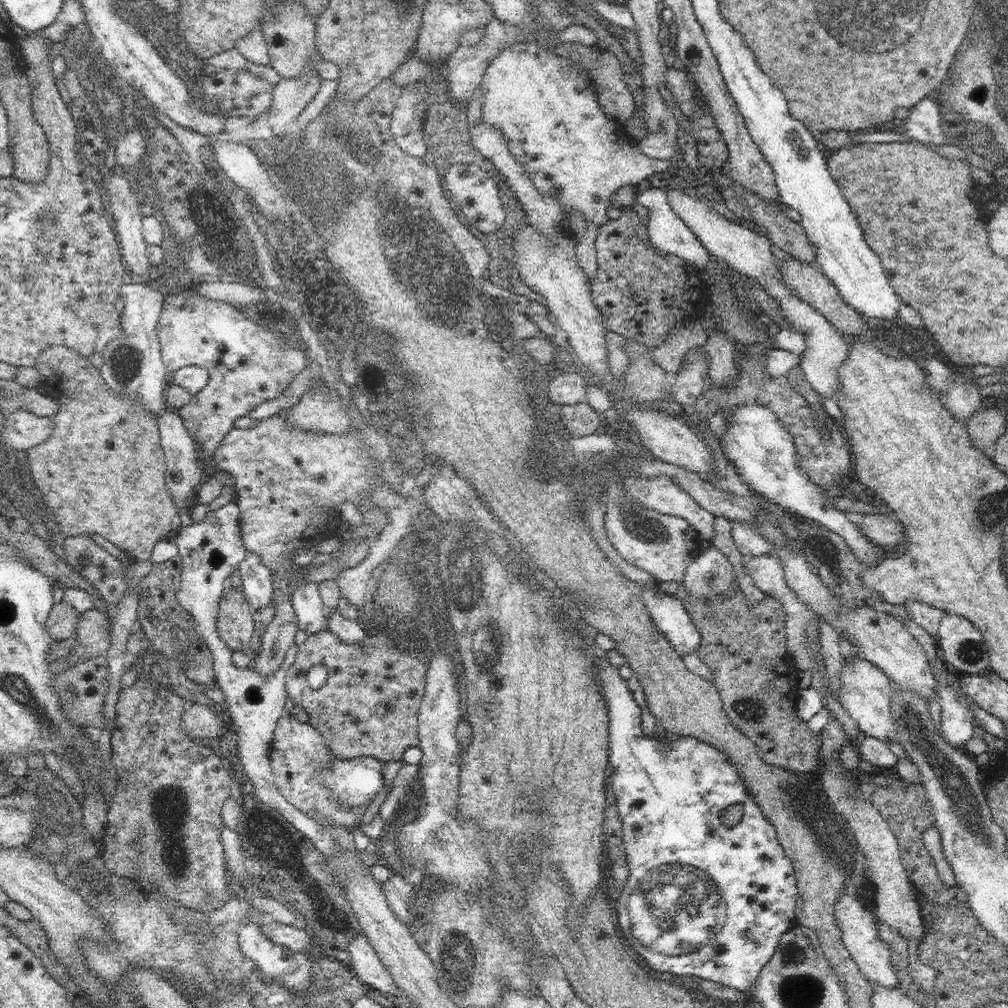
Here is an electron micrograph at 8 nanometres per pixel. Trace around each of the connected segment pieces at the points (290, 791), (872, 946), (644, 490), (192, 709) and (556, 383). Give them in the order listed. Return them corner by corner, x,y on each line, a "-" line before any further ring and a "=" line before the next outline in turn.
289,709
276,723
269,752
273,784
278,792
300,812
314,819
320,825
345,828
352,831
360,825
366,807
346,809
342,801
330,791
328,785
320,781
320,772
328,770
337,756
325,744
318,729
309,723
301,722
=
844,892
836,904
836,921
838,921
838,927
842,931
842,941
844,941
844,947
848,949
852,959
860,972
873,984
882,986
883,988
896,988
899,986
898,973
892,965
892,959
890,959
890,947
888,944
884,945
882,939
880,939
880,933
878,933
878,918
869,906
848,892
=
658,475
657,477
638,476
628,482
626,493
630,493
634,501
638,501
638,503
644,505
646,508
686,519
688,526
692,526
698,531
700,540
712,542
715,514
708,512
703,506
700,506
700,503
689,492
686,492
686,489
680,487
674,481
674,477
670,477
670,475
=
194,703
186,706
182,727
188,737
206,742
214,736
220,736
222,723
226,719
225,713
216,713
210,706
=
572,370
565,372
555,372
554,378
549,382
545,396
551,403
563,404
578,404
580,402
587,402
586,388
588,388
586,379
579,373

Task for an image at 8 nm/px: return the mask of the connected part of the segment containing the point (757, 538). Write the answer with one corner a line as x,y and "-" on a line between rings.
740,521
731,523
731,536
736,543
738,551
748,557
770,555
773,550
772,543
758,533
754,526
745,525

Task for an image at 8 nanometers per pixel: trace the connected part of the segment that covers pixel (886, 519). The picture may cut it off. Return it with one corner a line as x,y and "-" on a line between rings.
888,512
881,515
864,514
862,522
856,525
870,542
880,546
895,547
905,542
904,525

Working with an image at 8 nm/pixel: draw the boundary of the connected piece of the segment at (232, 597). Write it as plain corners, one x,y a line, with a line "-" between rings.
242,586
228,592
219,602
217,631
233,652
247,652
254,632
254,612
245,600

